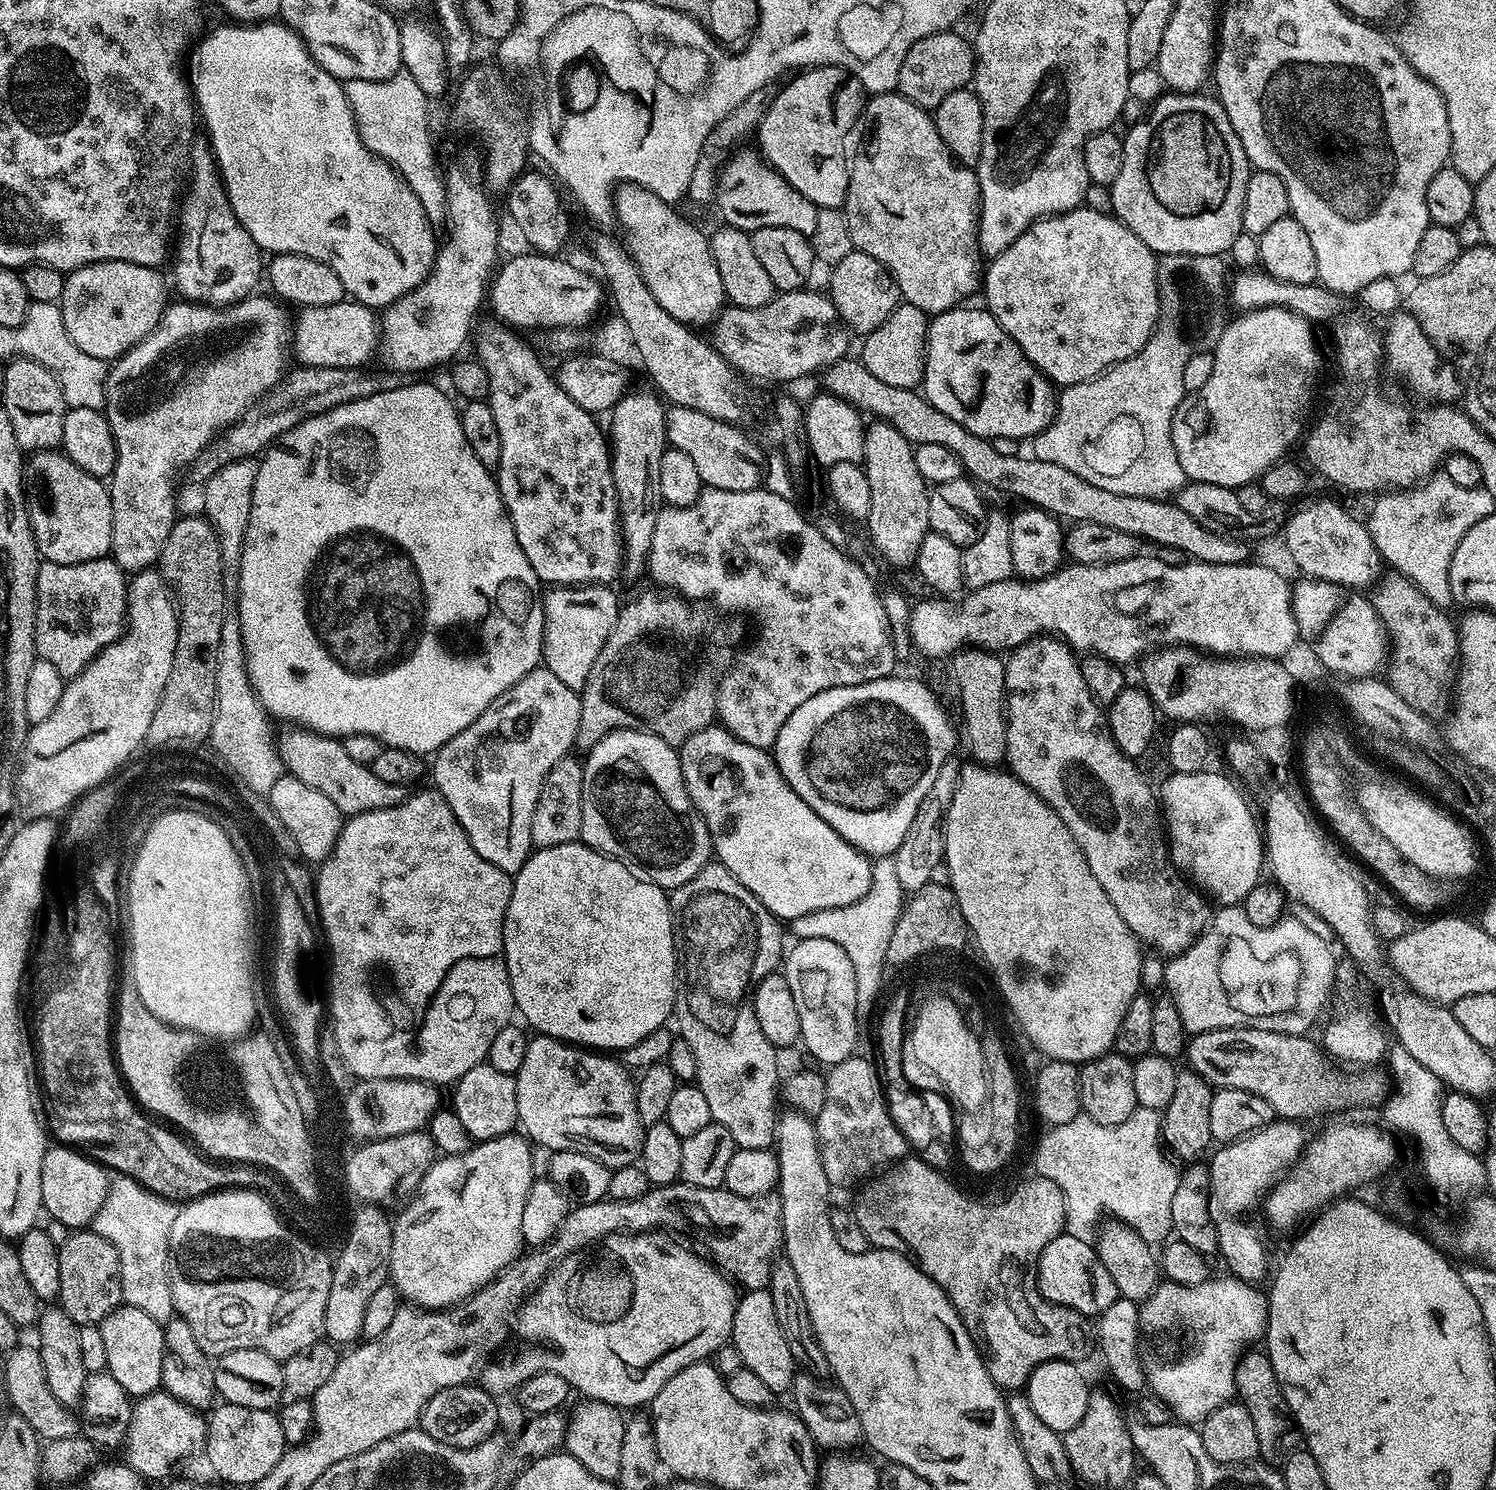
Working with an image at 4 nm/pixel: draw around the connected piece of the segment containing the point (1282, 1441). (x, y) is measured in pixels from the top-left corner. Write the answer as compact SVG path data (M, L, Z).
M1245 1351L1236 1361L1236 1396L1239 1403L1244 1405L1246 1414L1250 1414L1250 1419L1254 1422L1254 1431L1258 1433L1259 1459L1264 1462L1280 1462L1291 1452L1297 1451L1302 1440L1300 1427L1292 1417L1292 1411L1284 1397L1284 1387L1274 1374L1274 1366L1270 1366L1267 1351L1247 1352Z

